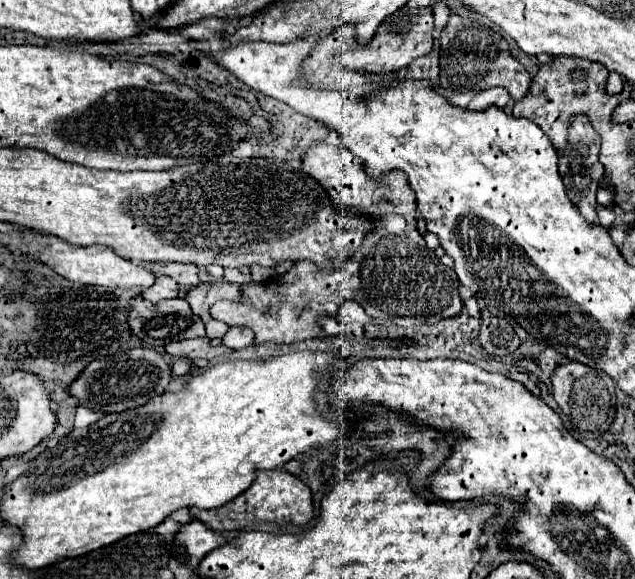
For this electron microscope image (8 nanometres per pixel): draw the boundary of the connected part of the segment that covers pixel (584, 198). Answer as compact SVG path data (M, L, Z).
M585 115L571 119L569 145L567 145L565 155L559 159L559 173L561 173L561 179L565 183L569 201L579 209L579 213L585 217L587 223L597 223L595 193L597 193L599 179L601 179L601 173L603 173L603 167L601 167L601 163L597 159L599 157L599 145L601 145L601 137L591 127L591 123L589 123L589 119Z

